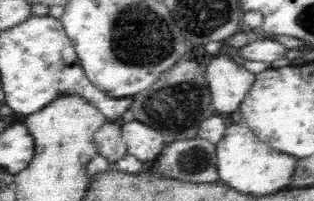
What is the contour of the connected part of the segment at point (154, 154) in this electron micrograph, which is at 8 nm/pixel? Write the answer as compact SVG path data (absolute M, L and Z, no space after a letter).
M121 122L121 128L127 152L139 160L156 160L166 147L161 132L143 122Z

